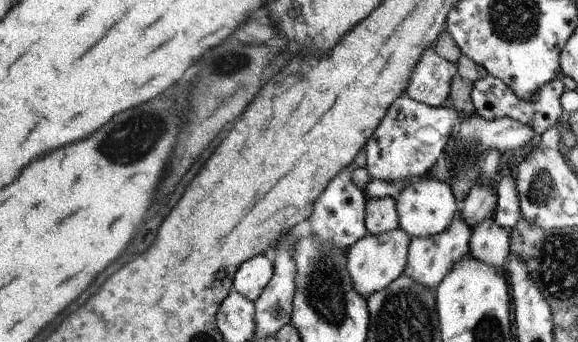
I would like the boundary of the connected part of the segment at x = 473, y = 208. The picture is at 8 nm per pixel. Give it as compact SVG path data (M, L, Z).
M478 181L468 192L466 199L460 202L458 216L472 229L495 216L498 199L496 188L494 184L484 185Z

